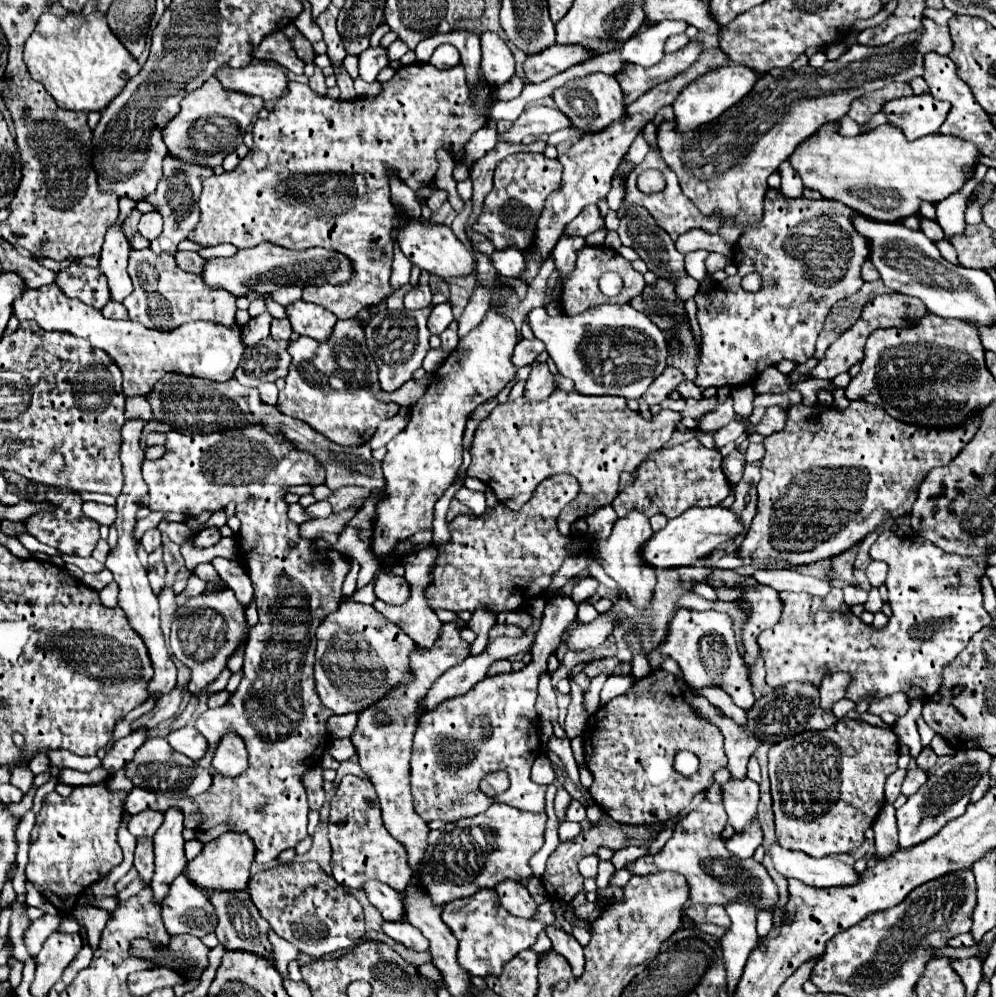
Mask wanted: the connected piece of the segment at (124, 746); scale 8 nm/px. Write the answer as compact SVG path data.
M132 731L130 735L118 739L114 743L114 747L102 759L102 767L114 775L120 767L124 767L126 761L130 761L134 757L134 751L146 741L146 735L148 735L148 731Z

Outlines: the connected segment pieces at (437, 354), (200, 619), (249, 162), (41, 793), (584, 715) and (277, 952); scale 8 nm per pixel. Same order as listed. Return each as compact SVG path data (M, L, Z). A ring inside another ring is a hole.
M430 349L422 367L426 369L426 373L434 373L444 363L444 359L446 359L446 355L442 349Z
M230 589L208 595L206 599L194 597L184 607L178 607L176 621L172 623L170 647L174 657L192 669L192 681L188 687L192 695L200 693L226 669L228 657L246 643L246 631L246 605L240 603Z
M412 63L412 65L406 65L406 67L400 67L396 71L396 75L386 81L382 85L382 93L376 95L376 97L366 97L366 99L354 99L350 103L346 101L334 101L334 99L328 99L326 95L318 95L314 93L308 85L304 83L298 83L298 81L290 81L288 83L288 91L276 101L272 113L268 115L268 119L262 119L262 121L256 121L254 123L254 147L252 151L248 151L248 155L244 157L244 161L230 173L222 173L220 177L210 177L204 181L204 191L200 195L200 211L202 211L202 217L200 217L200 223L196 225L196 229L192 231L192 235L188 235L190 241L196 241L204 247L212 247L212 245L220 245L220 243L232 243L236 245L238 249L248 249L248 247L256 247L264 241L272 241L276 245L282 245L282 247L288 247L288 249L308 249L308 247L326 247L326 249L334 249L338 253L344 253L346 257L352 259L354 263L354 275L352 279L346 283L346 285L324 285L324 287L306 287L304 293L302 293L302 299L306 301L312 301L312 303L318 303L326 309L330 309L338 319L352 319L358 315L358 311L362 307L370 307L370 305L376 305L380 303L380 299L384 299L388 293L390 293L390 267L392 267L392 247L394 247L394 241L392 241L392 225L394 225L394 205L390 201L390 187L388 187L388 167L396 169L398 175L416 191L422 183L430 181L438 169L436 165L436 149L438 147L444 147L448 149L454 157L462 151L462 147L468 143L470 135L474 131L478 131L480 127L487 125L487 118L481 111L476 111L472 107L472 95L470 95L470 89L466 85L466 79L464 79L464 67L462 65L456 65L452 69L446 69L446 71L440 71L436 67L432 67L430 63Z
M51 776L50 781L48 781L46 785L42 785L42 787L36 791L36 795L34 795L34 807L32 807L32 811L34 811L34 813L38 813L38 811L40 811L42 799L44 799L48 793L52 793L52 791L54 791L54 787L56 787L56 778Z
M570 681L570 707L568 707L568 717L566 717L566 723L564 723L564 731L568 735L568 739L574 739L578 735L582 735L584 727L586 727L586 721L590 717L590 713L584 709L584 691L574 683Z
M272 929L268 931L270 943L272 943L272 957L276 963L276 971L280 971L282 977L288 977L288 963L298 957L298 951L288 943L286 939L280 939Z

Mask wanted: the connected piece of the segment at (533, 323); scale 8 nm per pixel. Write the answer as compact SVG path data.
M630 305L590 307L576 317L550 317L546 309L538 307L526 317L536 339L546 345L558 373L572 379L580 395L620 395L638 399L652 379L668 365L664 333L644 313Z

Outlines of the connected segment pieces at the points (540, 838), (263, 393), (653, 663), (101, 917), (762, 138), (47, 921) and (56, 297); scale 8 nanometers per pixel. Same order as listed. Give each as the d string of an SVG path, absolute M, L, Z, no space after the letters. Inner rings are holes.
M494 803L488 807L488 811L460 819L456 823L448 823L442 829L430 831L428 837L428 849L424 855L424 861L420 865L420 881L432 895L436 905L446 905L452 899L468 897L474 895L482 887L494 887L496 883L504 879L514 879L514 881L526 881L532 875L532 869L528 865L528 859L544 845L544 829L546 829L546 813L528 813L514 809L504 803Z
M262 383L262 385L258 387L258 391L260 391L260 399L262 399L264 403L276 405L276 401L278 401L278 387L276 387L274 383Z
M684 607L678 609L672 621L668 623L668 635L664 637L664 641L648 653L650 667L660 668L666 657L672 657L680 665L688 685L692 685L694 689L706 687L710 683L718 683L720 679L722 683L720 687L734 699L738 707L750 709L754 705L748 671L738 655L732 621L728 619L728 615L718 611L690 611Z
M76 905L72 915L86 925L88 929L88 943L92 947L92 951L98 949L98 943L100 943L100 931L104 931L104 923L108 923L108 915L112 915L112 911L108 909L98 909L98 907L82 907L82 905Z
M924 19L924 31L900 35L888 47L852 45L842 57L828 61L822 69L806 65L778 77L764 73L748 97L734 105L734 113L728 111L698 131L676 133L672 121L662 123L658 127L660 153L676 173L682 193L692 199L704 215L718 215L722 223L720 237L726 245L734 245L748 227L760 225L762 201L768 191L766 179L788 159L796 145L822 123L842 119L850 103L860 95L882 89L892 81L910 81L922 75L922 57L928 51L948 55L948 51L952 51L952 39L948 27Z
M46 913L40 919L30 923L30 927L24 933L24 945L26 945L26 949L32 957L36 957L40 953L40 947L44 945L44 939L50 933L54 933L54 929L60 927L60 921L62 921L60 915L48 915Z
M56 283L40 289L24 289L12 307L12 313L18 317L18 321L36 321L44 331L70 333L74 337L86 339L92 347L104 349L124 373L126 397L150 393L152 385L162 379L166 371L226 381L234 375L234 369L238 367L238 361L246 349L242 341L244 327L240 323L234 323L232 327L220 327L220 323L194 321L172 331L156 331L136 321L106 319L98 309L78 299L66 297L66 293Z

